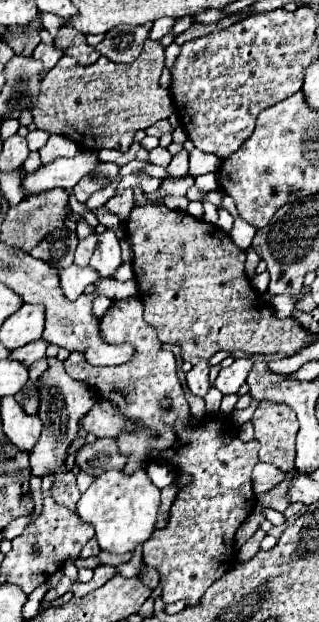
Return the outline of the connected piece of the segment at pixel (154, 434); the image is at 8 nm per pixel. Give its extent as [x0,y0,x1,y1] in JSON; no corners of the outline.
[64,298,258,606]

